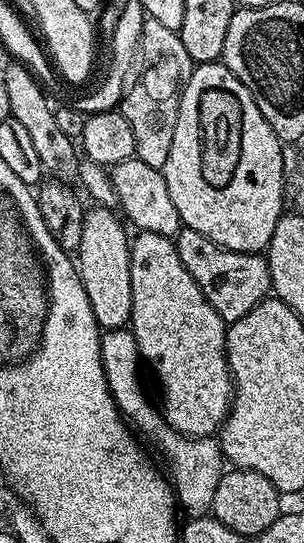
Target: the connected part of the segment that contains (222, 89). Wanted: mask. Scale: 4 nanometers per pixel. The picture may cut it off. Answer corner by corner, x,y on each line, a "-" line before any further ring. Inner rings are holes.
223,61
199,63
180,93
174,144
170,144
170,156
166,156
163,169
166,188
170,188
170,200
178,208
181,223
228,250
247,254
267,251
270,236
286,206
282,188
283,151
280,137
266,124
266,116
258,112
258,104
254,104
246,84
225,68

